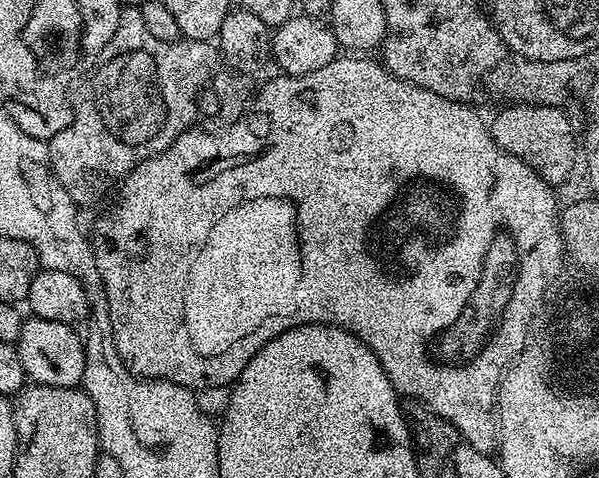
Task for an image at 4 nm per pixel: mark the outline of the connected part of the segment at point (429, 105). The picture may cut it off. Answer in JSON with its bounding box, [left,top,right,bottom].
[92,55,564,454]

